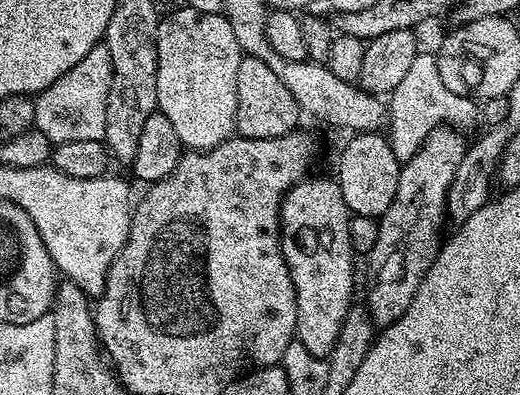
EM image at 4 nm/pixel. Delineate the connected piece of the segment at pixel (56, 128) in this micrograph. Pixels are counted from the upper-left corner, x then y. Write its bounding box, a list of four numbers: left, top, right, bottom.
[35,43,111,146]

